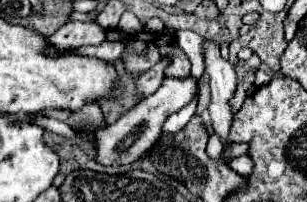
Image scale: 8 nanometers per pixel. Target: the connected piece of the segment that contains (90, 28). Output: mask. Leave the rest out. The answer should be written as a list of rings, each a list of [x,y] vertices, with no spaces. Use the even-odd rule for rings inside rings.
[[[67,22],[53,36],[47,38],[47,54],[63,54],[83,44],[101,44],[105,40],[105,28],[97,22]]]

